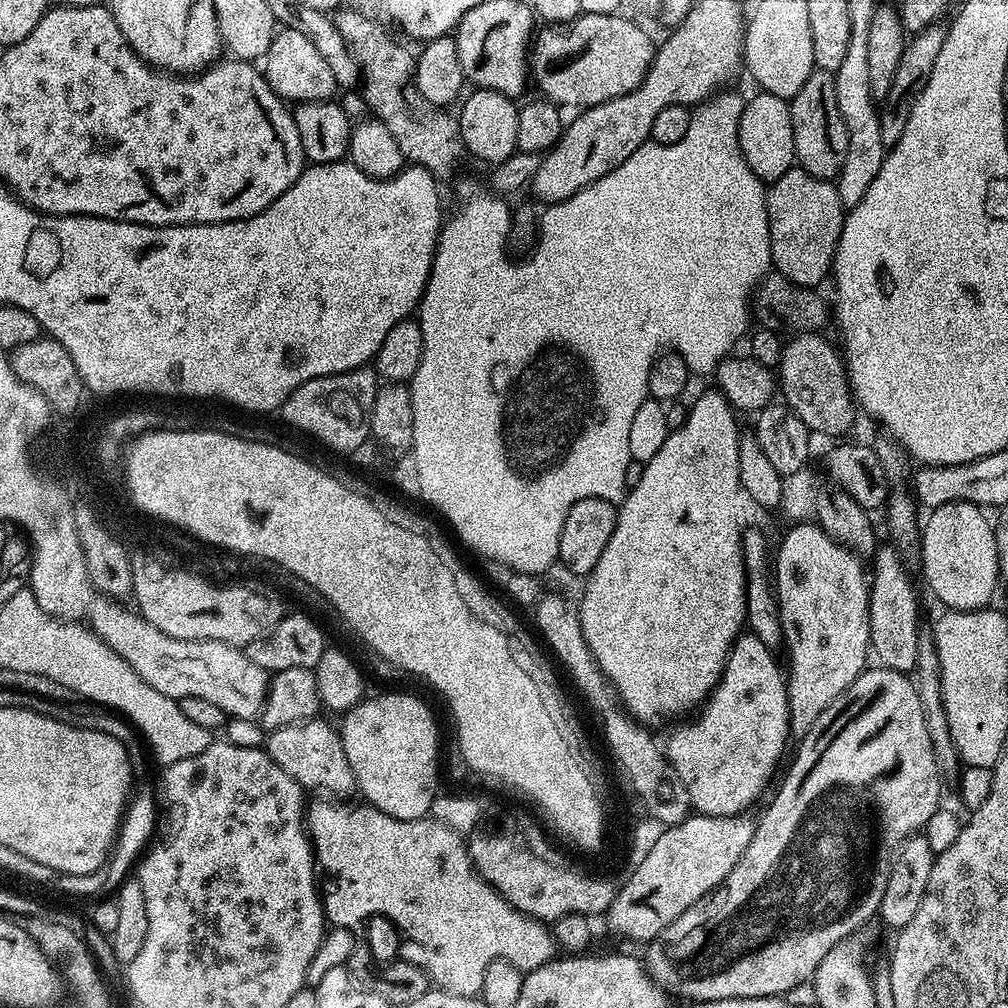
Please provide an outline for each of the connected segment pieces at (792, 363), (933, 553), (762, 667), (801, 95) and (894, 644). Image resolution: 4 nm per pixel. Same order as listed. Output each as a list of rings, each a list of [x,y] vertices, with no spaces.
[[[799,332],[792,341],[784,344],[780,361],[776,367],[778,388],[783,401],[809,430],[809,433],[824,436],[840,436],[854,422],[856,403],[851,397],[843,357],[817,332]]]
[[[946,502],[927,515],[918,549],[929,590],[945,604],[945,609],[954,612],[975,612],[977,608],[989,607],[1000,580],[1000,563],[994,524],[984,517],[985,509],[970,502]]]
[[[737,636],[732,649],[728,651],[728,660],[724,663],[720,681],[695,713],[696,720],[674,729],[668,736],[667,758],[678,772],[678,777],[686,784],[692,800],[691,807],[697,813],[706,816],[738,816],[747,813],[748,807],[763,794],[764,787],[784,752],[784,743],[790,740],[788,706],[782,702],[786,676],[772,656],[775,656],[773,649],[762,646],[756,636]]]
[[[813,71],[805,85],[791,98],[796,164],[820,180],[835,181],[847,152],[847,130],[838,110],[833,73]]]
[[[877,547],[876,577],[873,575],[868,590],[868,625],[870,626],[870,652],[883,667],[903,672],[915,673],[917,642],[921,634],[920,608],[916,602],[916,588],[900,561],[900,556],[892,548]]]

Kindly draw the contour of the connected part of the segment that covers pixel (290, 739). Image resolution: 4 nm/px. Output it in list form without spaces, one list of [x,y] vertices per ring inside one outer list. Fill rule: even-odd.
[[[320,719],[303,720],[267,733],[267,754],[305,790],[321,788],[324,791],[321,793],[331,794],[336,798],[351,797],[348,795],[357,791],[356,779],[354,770],[350,770],[350,762],[346,758],[346,750],[342,746],[342,738],[337,725],[327,724],[326,721]]]

